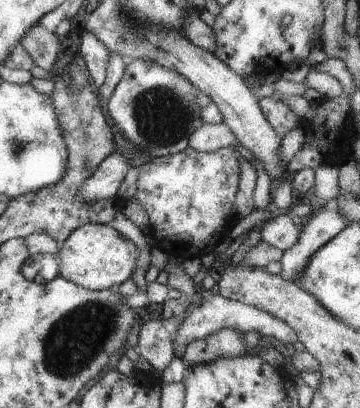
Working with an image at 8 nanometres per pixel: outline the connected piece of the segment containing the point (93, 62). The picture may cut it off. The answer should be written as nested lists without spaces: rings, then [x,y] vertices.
[[[84,29],[81,33],[80,54],[94,84],[97,87],[102,86],[106,78],[107,60],[110,54],[107,46],[102,44],[93,32]]]

